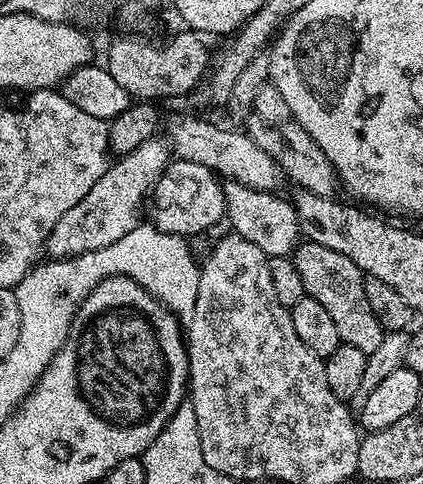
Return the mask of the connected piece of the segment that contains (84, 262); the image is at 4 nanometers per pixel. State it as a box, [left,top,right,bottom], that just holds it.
[30,223,199,319]

